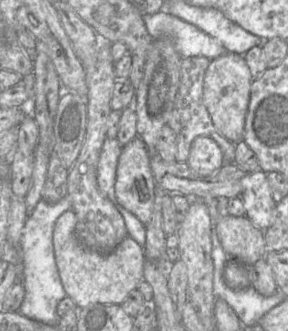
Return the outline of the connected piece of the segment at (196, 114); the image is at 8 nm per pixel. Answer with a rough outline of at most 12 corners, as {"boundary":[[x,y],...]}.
{"boundary":[[182,57],[179,89],[167,122],[176,161],[187,163],[199,136],[234,162],[236,143],[218,132],[204,104],[211,60]]}

